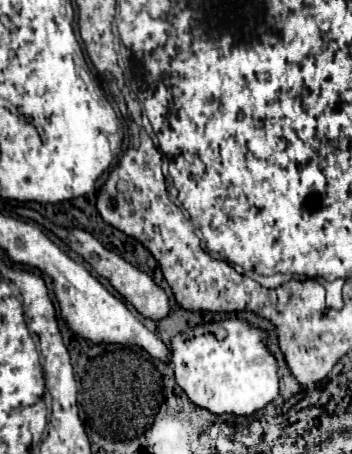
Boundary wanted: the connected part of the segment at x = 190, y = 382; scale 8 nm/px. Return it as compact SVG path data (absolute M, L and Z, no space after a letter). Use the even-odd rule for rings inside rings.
M228 318L222 322L208 322L188 328L182 334L176 334L170 344L170 366L174 368L176 384L186 392L186 396L200 408L210 410L212 414L242 414L248 416L278 396L278 374L276 360L262 342L264 332L240 318Z

